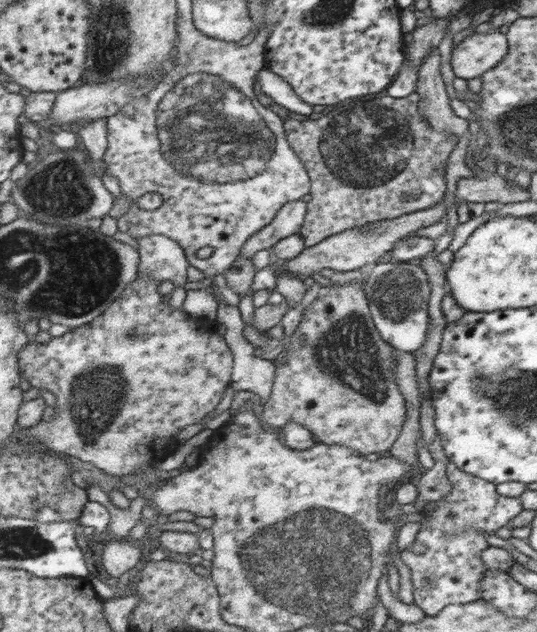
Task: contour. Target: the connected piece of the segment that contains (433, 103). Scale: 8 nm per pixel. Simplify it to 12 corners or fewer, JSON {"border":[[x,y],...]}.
{"border":[[437,48],[424,57],[414,92],[425,121],[459,139],[467,120],[452,113]]}

